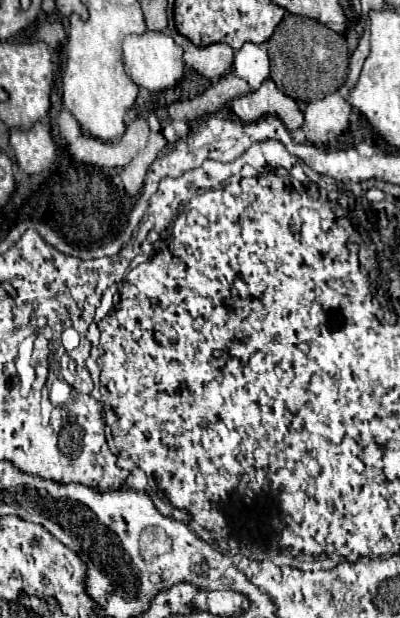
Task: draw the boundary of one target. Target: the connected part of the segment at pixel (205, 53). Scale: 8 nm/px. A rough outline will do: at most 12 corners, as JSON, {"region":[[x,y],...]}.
{"region":[[171,26],[185,64],[215,82],[233,70],[235,50],[199,48]]}

